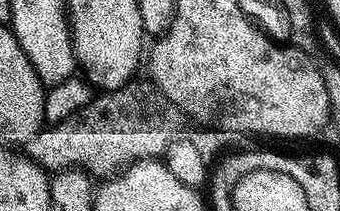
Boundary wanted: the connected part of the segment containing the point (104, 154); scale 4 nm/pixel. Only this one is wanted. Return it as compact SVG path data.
M130 82L110 92L102 91L94 95L89 104L71 114L66 120L42 127L41 132L35 134L35 138L31 138L24 144L24 155L35 161L49 174L69 169L81 169L93 178L116 176L117 173L134 164L136 160L156 160L164 157L165 151L171 147L174 140L178 139L180 132L177 131L181 128L183 113L152 82L137 83Z

